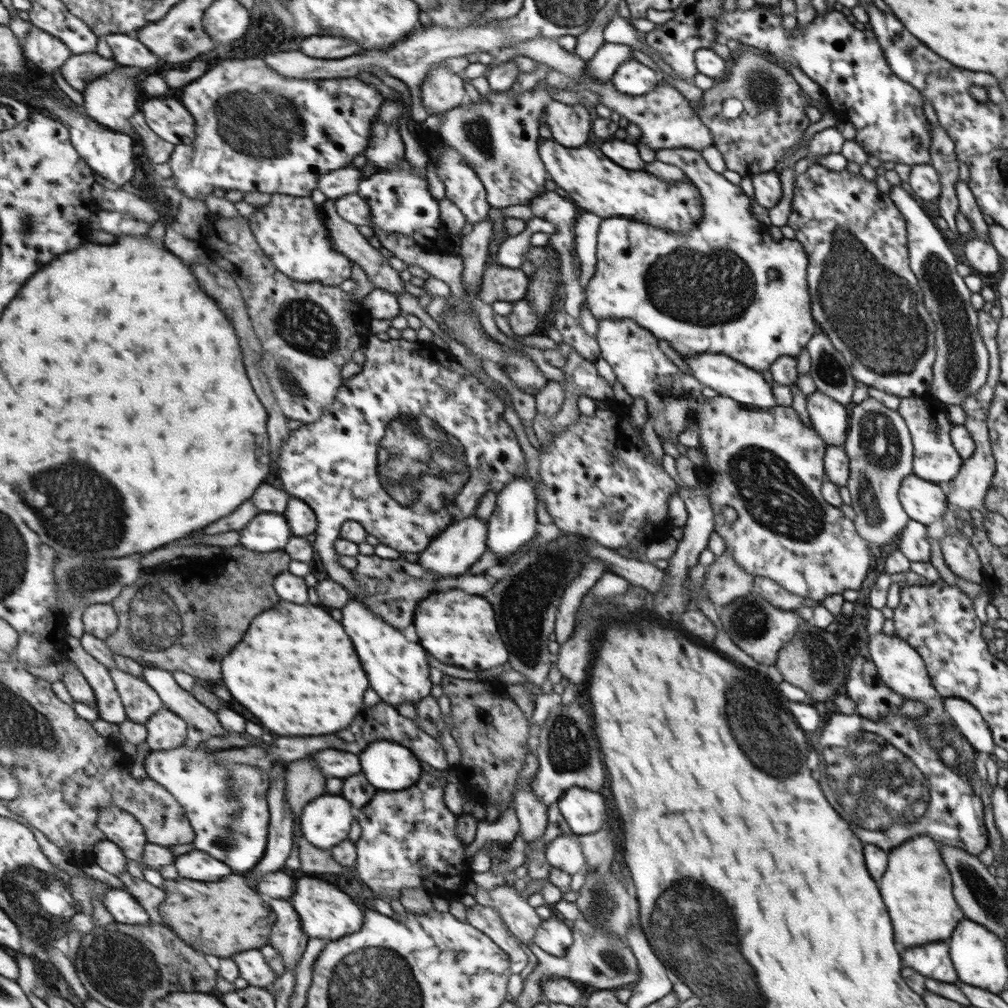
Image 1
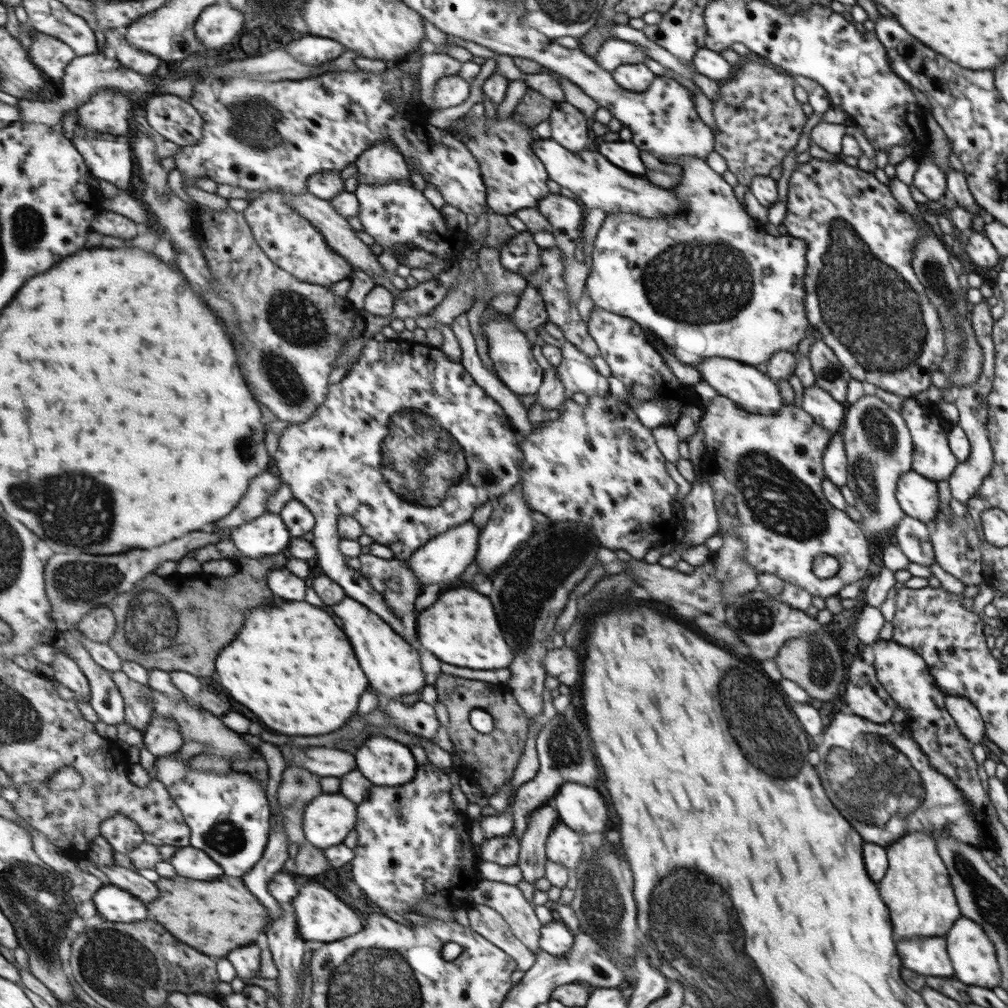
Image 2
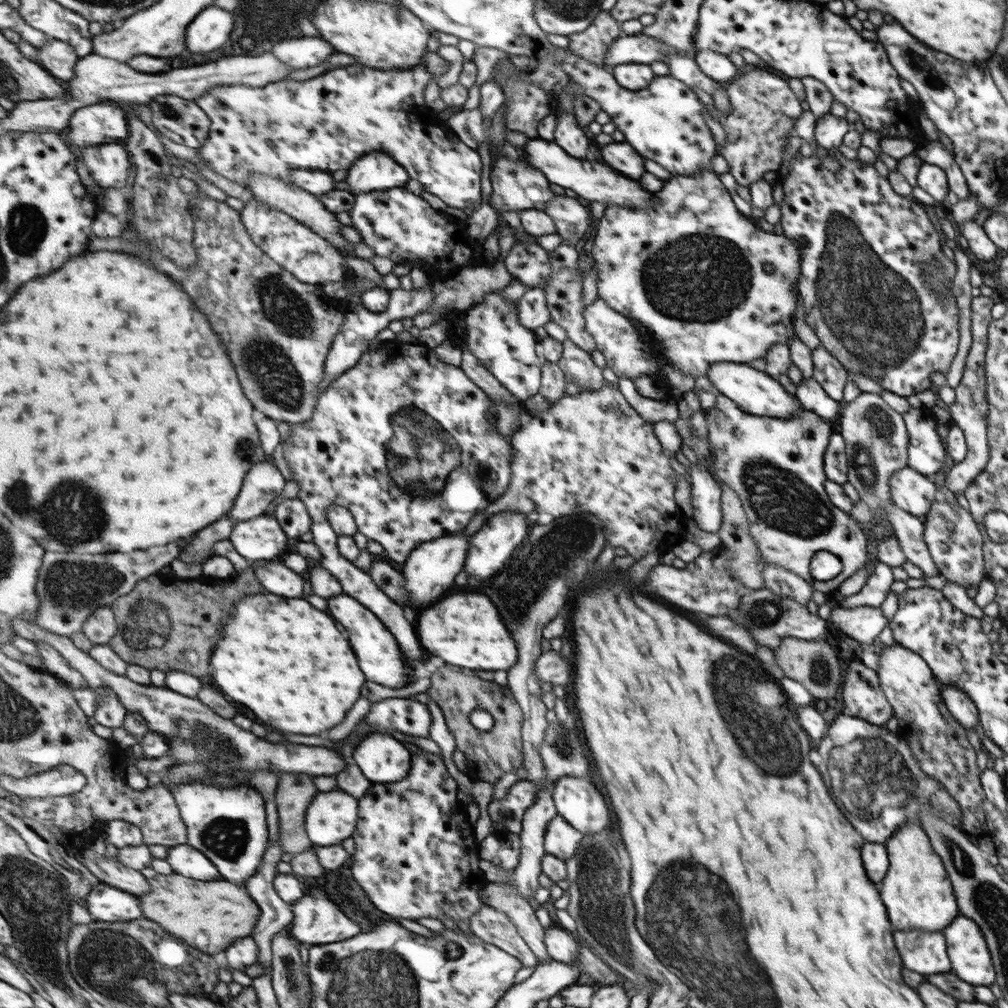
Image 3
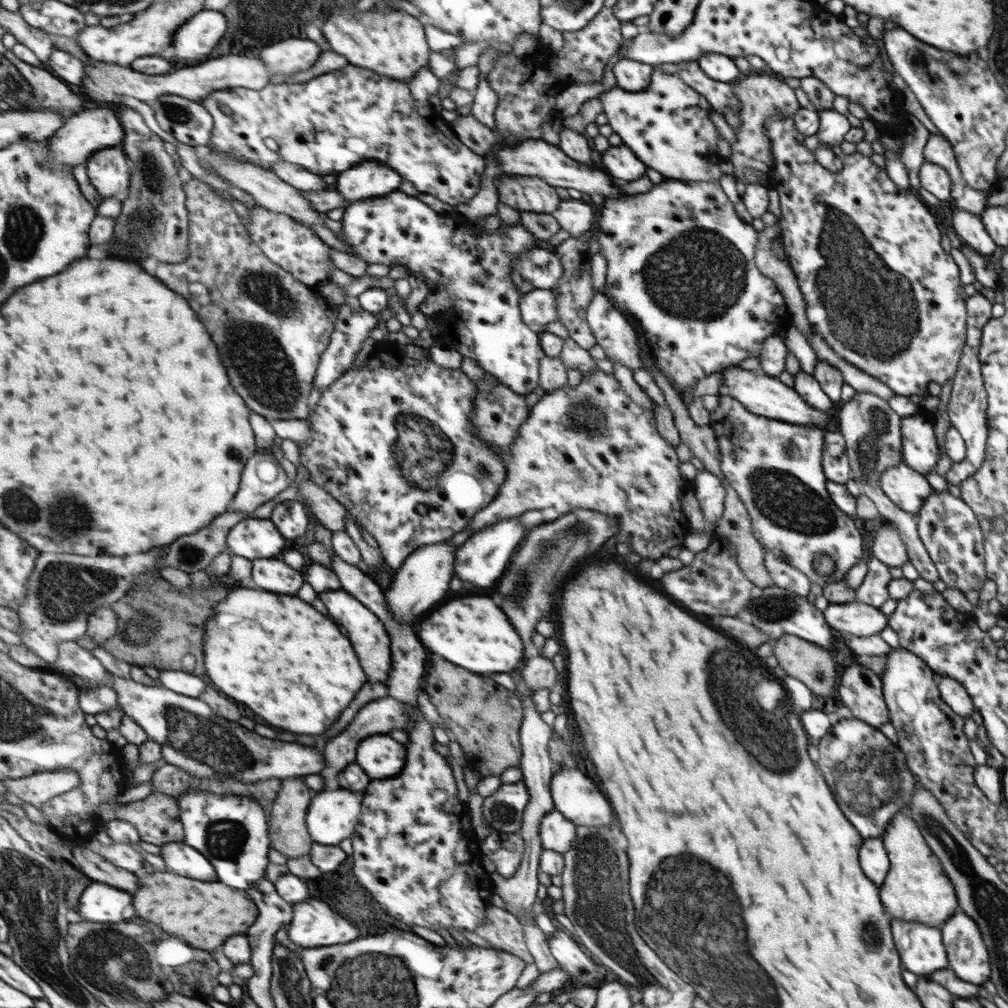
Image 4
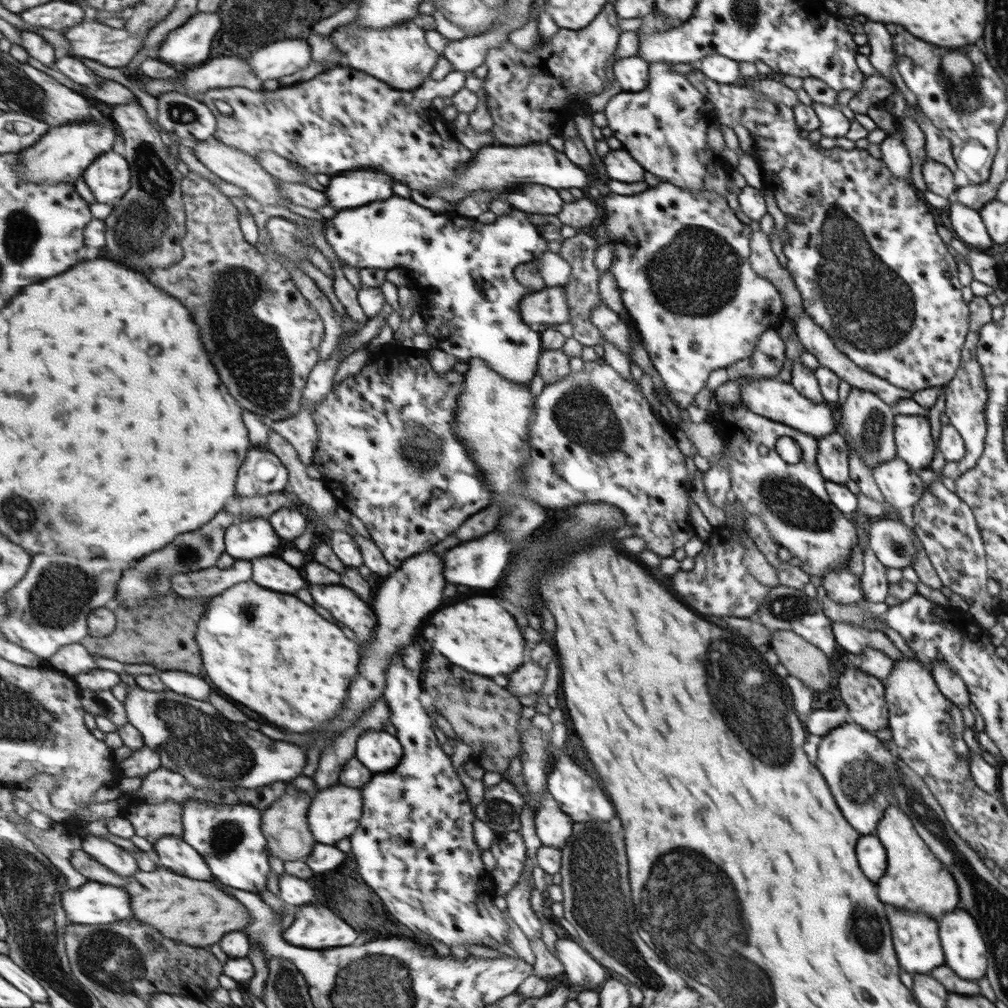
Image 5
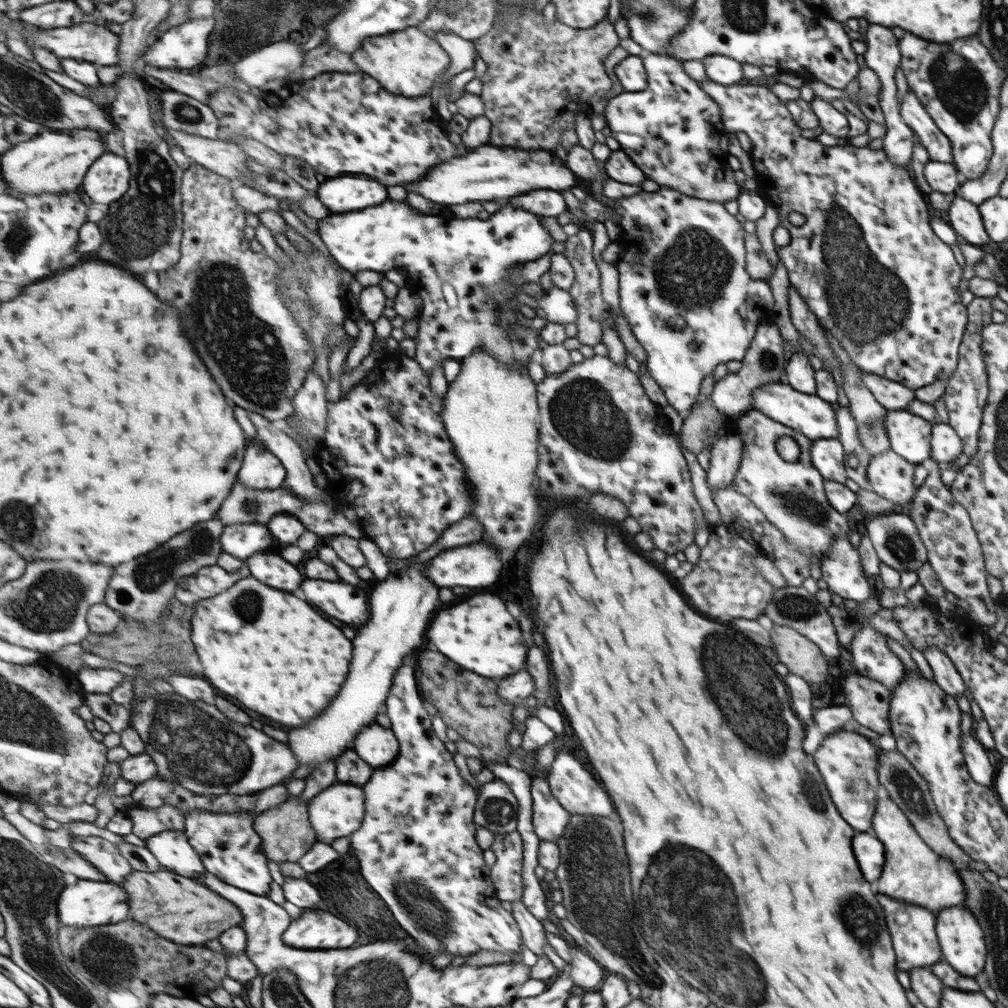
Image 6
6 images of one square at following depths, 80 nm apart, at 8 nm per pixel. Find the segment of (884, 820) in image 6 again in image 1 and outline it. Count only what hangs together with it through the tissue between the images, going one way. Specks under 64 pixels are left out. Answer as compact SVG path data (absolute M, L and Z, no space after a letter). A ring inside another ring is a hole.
M919 834L895 852L889 850L887 853L887 872L877 880L877 885L893 924L893 940L902 947L948 940L955 925L964 919L964 914L955 904L950 874L941 858L939 844Z

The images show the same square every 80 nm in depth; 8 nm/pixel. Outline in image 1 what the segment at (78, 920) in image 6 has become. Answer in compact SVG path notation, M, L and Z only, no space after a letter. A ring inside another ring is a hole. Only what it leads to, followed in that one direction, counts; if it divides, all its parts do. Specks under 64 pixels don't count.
M112 888L104 894L105 906L113 913L116 921L123 924L147 924L151 922L148 910L127 889Z

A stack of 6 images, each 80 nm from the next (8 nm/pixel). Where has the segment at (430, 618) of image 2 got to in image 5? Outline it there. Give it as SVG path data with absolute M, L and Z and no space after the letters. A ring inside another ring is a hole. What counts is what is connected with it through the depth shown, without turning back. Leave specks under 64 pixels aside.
M475 596L439 610L425 626L423 636L427 642L447 656L451 662L463 666L473 674L491 679L504 679L523 662L521 634L515 620L487 596Z

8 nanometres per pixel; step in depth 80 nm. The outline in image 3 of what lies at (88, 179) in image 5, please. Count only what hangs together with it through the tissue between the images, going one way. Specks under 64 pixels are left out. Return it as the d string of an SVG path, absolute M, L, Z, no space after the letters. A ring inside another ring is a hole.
M125 142L85 145L80 153L86 168L101 188L121 189L127 186L132 156L128 154Z

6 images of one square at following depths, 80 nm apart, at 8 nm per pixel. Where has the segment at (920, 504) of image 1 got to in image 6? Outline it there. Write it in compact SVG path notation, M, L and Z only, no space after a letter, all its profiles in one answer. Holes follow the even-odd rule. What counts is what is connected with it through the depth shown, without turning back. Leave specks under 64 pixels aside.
M891 449L870 457L866 475L871 491L892 503L895 510L907 504L915 492L913 466Z

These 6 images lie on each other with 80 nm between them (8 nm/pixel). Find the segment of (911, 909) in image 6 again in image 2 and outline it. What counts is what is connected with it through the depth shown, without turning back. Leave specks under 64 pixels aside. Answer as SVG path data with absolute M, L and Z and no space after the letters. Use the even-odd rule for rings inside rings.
M927 936L902 938L897 950L905 968L921 976L953 976L951 964L945 954L945 940Z

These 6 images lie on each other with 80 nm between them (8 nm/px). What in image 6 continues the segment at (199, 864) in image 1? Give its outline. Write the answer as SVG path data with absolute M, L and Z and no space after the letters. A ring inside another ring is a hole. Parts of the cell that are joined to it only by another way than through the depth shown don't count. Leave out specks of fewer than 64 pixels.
M166 830L146 839L146 842L147 848L161 860L161 864L177 874L187 878L201 878L205 874L201 856L193 850L186 831Z

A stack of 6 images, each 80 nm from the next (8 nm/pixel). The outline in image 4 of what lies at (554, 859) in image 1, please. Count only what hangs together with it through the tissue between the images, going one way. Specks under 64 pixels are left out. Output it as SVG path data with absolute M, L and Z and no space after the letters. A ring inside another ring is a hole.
M553 808L541 818L538 835L543 849L562 855L568 852L576 838L576 826Z

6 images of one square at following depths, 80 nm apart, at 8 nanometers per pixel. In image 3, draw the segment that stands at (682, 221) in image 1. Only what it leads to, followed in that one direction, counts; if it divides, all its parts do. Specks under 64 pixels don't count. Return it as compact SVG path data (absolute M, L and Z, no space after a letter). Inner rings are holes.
M529 139L523 148L526 152L526 161L532 167L537 167L552 184L562 189L573 190L577 198L584 203L595 201L604 207L610 204L626 206L627 208L646 208L646 206L652 206L654 200L653 194L643 190L636 180L623 178L623 175L619 176L615 169L612 169L603 161L591 162L591 158L589 160L573 158L573 155L557 146L557 143L553 140Z

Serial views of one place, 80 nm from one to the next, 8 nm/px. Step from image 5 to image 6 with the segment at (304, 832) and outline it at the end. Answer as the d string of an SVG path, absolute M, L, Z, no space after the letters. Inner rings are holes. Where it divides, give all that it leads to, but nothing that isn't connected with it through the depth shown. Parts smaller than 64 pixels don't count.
M301 795L290 796L288 800L275 810L267 810L255 819L254 826L261 835L264 853L270 861L277 864L282 862L299 862L319 841L316 830L310 821L309 807Z

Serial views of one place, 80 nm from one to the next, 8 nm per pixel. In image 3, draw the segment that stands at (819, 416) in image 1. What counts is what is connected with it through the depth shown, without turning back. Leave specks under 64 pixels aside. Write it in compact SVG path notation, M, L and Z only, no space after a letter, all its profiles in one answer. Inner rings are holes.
M802 378L793 395L803 410L813 412L825 422L839 415L837 402L831 400L812 378Z

